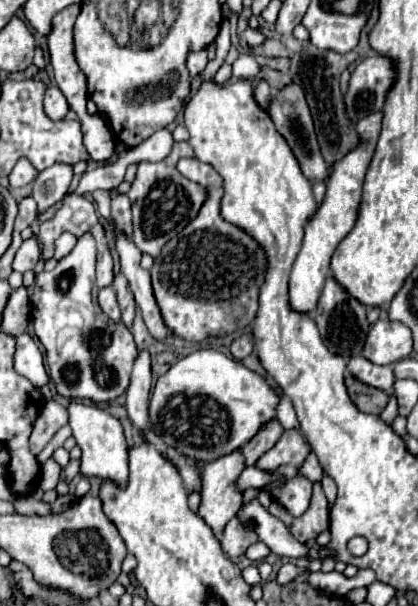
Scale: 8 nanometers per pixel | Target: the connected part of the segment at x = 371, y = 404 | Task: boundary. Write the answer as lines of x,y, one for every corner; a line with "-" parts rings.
347,372
345,376
345,384
347,384
347,390
349,390
349,396
351,400
355,402
355,406
361,410
361,412
367,412
367,414
381,414
381,410
387,406
389,402
389,394
383,392
383,390
377,390
373,386
367,386
363,382
359,382
355,376
351,376

